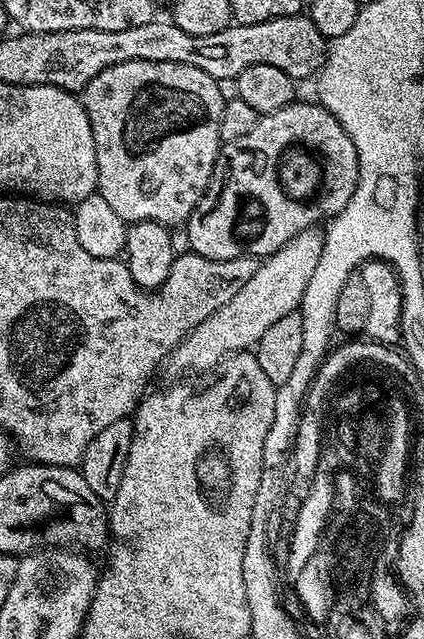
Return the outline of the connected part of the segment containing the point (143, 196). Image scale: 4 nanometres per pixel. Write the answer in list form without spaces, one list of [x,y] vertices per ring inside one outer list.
[[[123,61],[122,63],[116,63],[111,65],[107,69],[103,69],[103,73],[99,73],[94,77],[90,83],[85,86],[83,92],[83,102],[85,104],[85,112],[87,117],[91,121],[91,133],[95,137],[95,161],[97,162],[97,190],[96,194],[103,197],[103,201],[107,201],[107,205],[111,205],[111,209],[115,209],[115,213],[119,213],[119,217],[125,219],[126,224],[130,223],[161,223],[164,227],[170,229],[177,229],[177,226],[188,224],[191,213],[199,205],[199,201],[205,195],[205,190],[209,188],[209,179],[213,175],[213,170],[217,164],[217,154],[221,152],[221,134],[219,133],[219,125],[221,124],[221,118],[223,117],[223,109],[225,108],[226,96],[221,95],[218,80],[212,79],[207,73],[203,73],[203,69],[195,69],[191,65],[183,65],[182,63],[172,63],[171,61]]]

